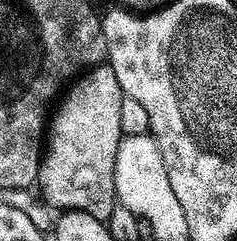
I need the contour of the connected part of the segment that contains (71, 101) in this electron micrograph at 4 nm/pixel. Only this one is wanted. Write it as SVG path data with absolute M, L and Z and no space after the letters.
M109 67L92 69L86 76L70 86L65 100L58 106L50 122L49 140L45 145L43 166L39 172L38 188L43 189L42 200L52 208L58 211L99 215L102 214L101 211L106 205L114 206L116 204L115 164L119 144L123 142L125 136L123 105L125 106L123 88L121 83L117 83L117 75Z

